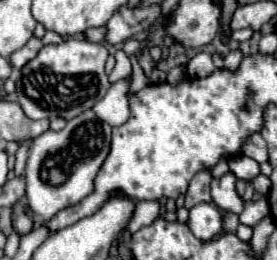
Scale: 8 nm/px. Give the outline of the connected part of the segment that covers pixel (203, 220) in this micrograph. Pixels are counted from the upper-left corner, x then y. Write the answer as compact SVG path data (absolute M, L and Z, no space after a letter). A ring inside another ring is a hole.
M198 203L190 209L186 225L198 239L210 241L222 233L222 213L212 203Z

